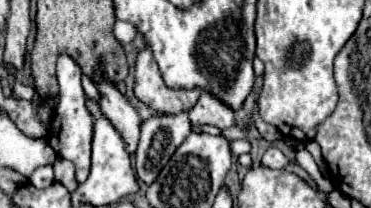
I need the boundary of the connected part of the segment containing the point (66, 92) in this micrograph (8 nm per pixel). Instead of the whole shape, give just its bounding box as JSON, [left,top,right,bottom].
[48,54,92,182]

